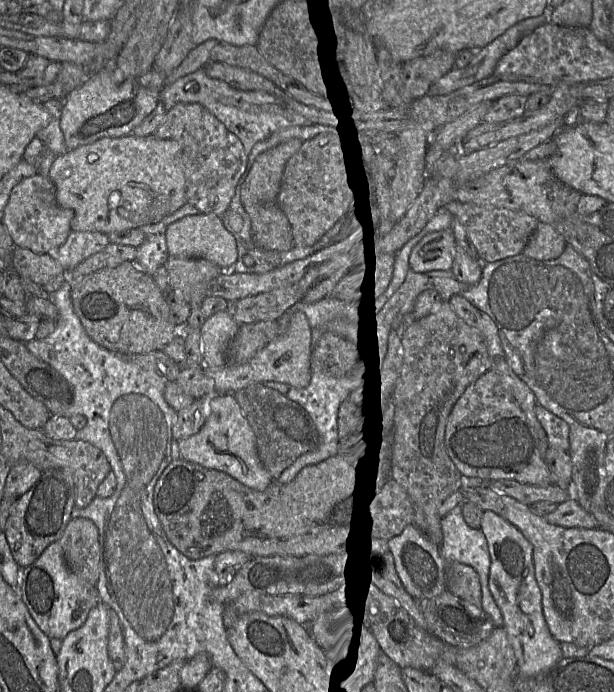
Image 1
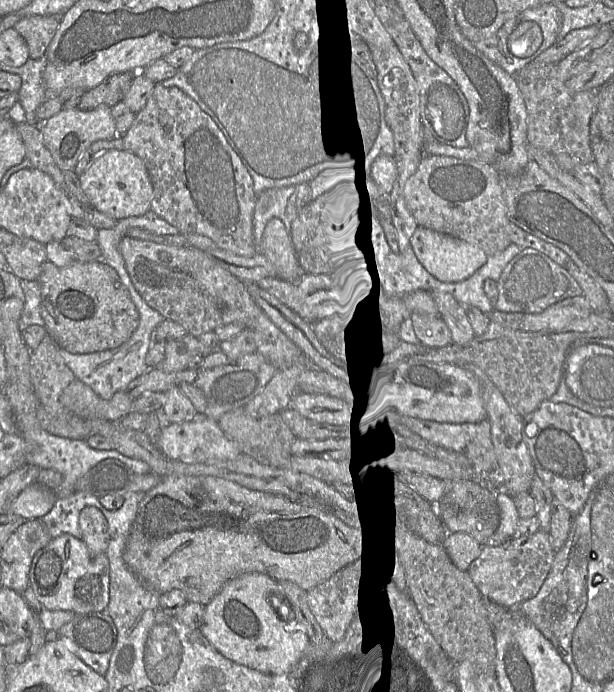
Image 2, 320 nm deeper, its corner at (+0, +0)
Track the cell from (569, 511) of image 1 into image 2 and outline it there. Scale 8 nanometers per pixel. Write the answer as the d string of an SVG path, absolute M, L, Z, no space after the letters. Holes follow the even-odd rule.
M539 529L532 535L515 535L502 545L483 546L467 573L484 598L505 608L516 608L538 593L550 571L555 553L549 532Z

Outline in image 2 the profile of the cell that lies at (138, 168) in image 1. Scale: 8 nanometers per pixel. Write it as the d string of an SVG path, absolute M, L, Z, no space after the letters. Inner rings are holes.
M111 149L101 153L78 178L92 207L116 220L150 211L153 198L150 175L142 159L128 150Z

